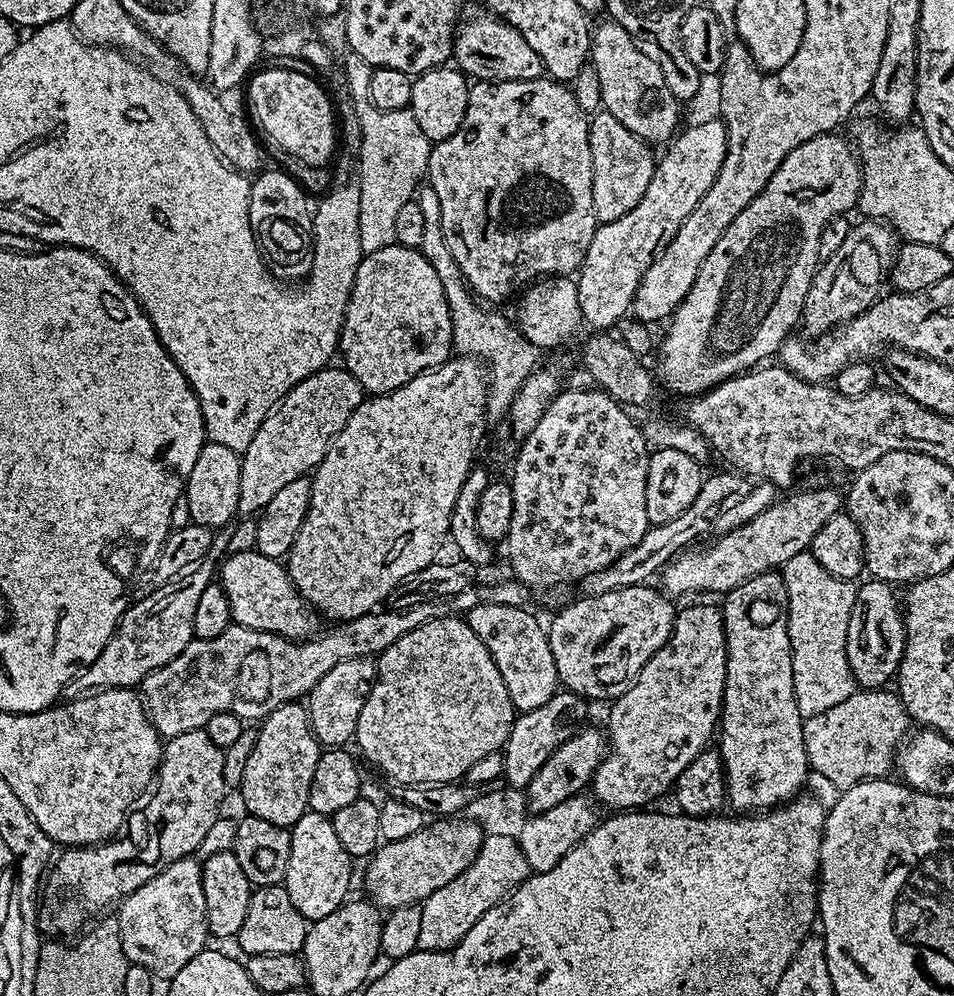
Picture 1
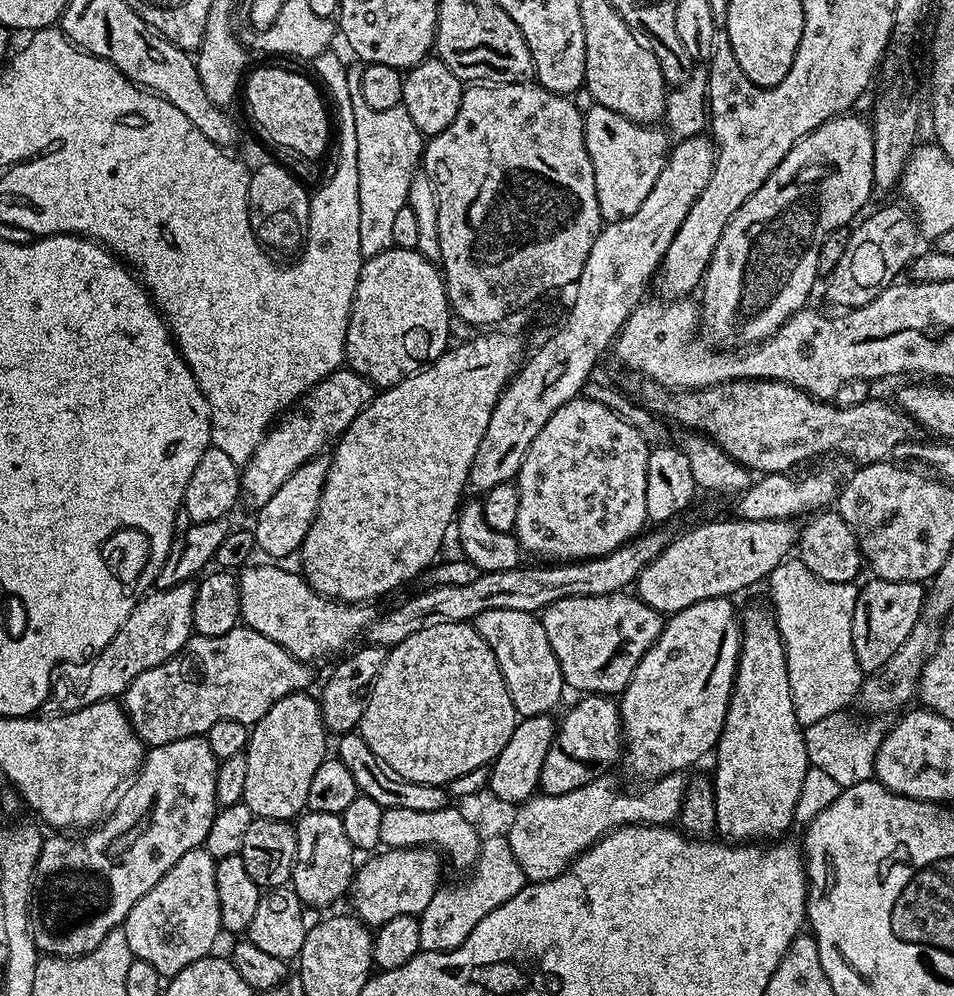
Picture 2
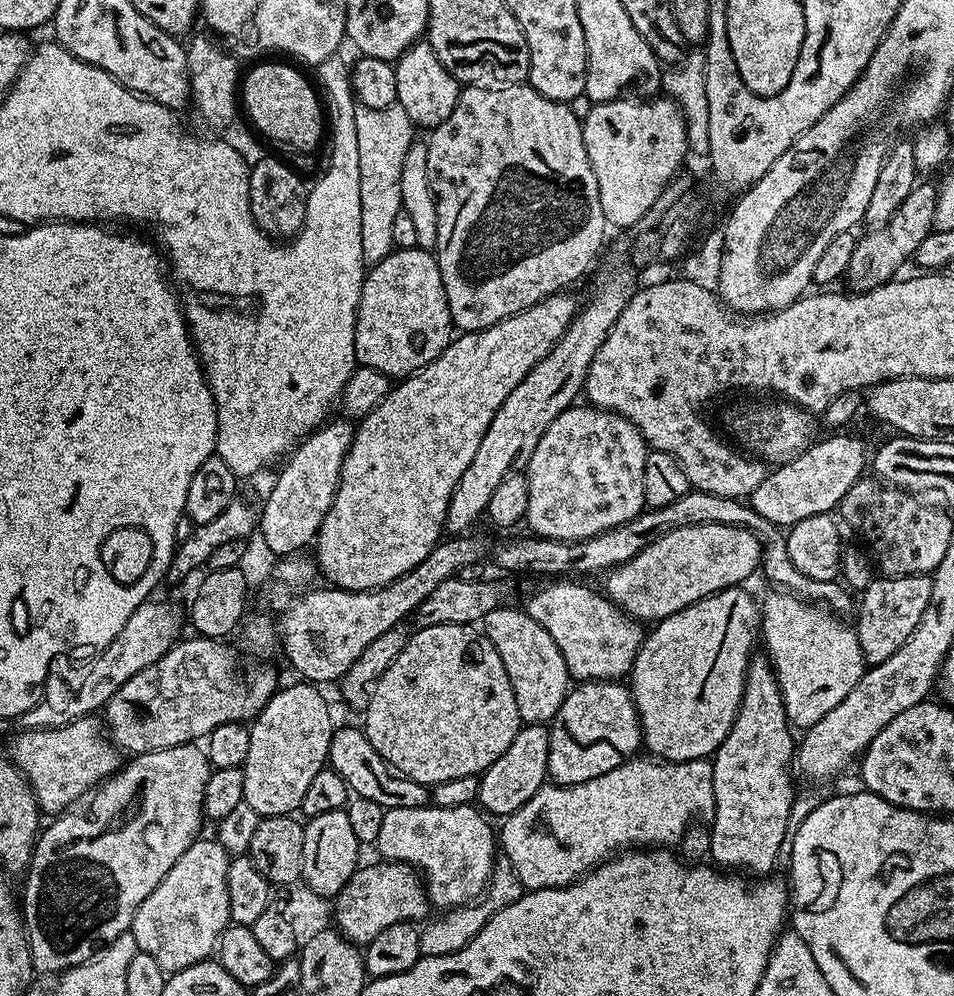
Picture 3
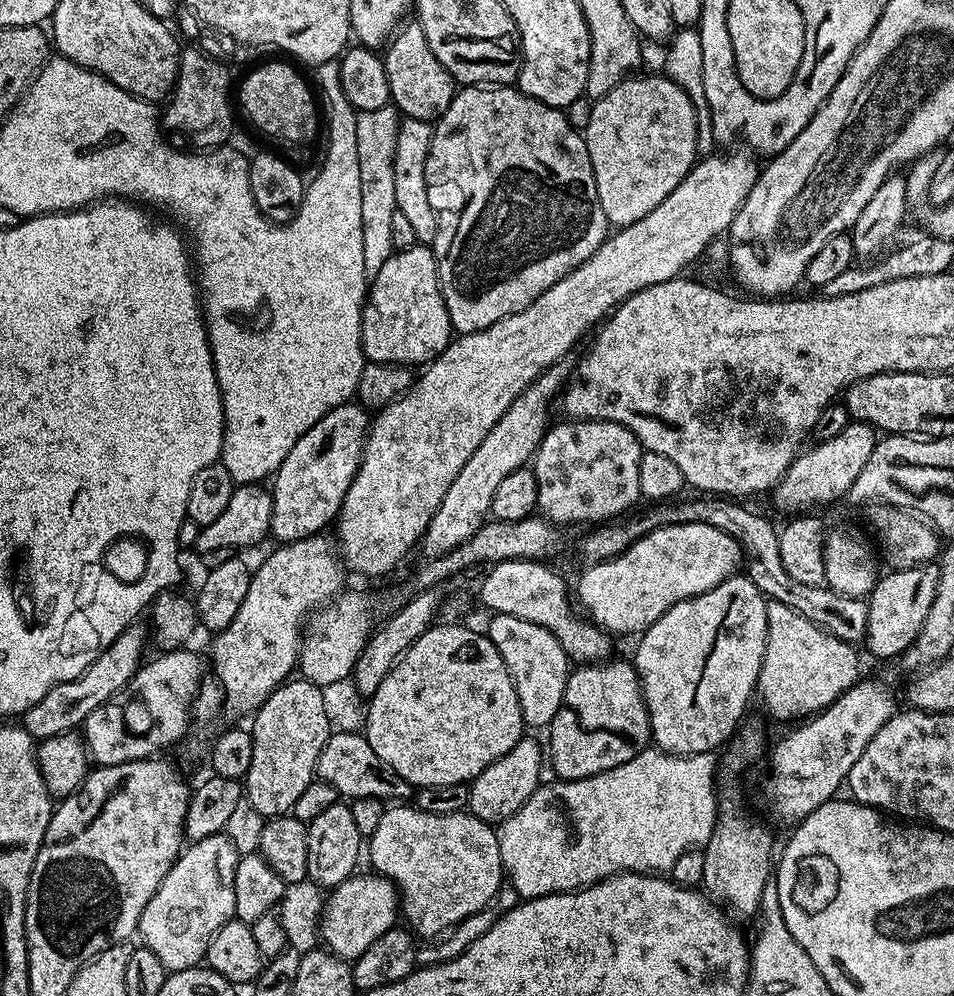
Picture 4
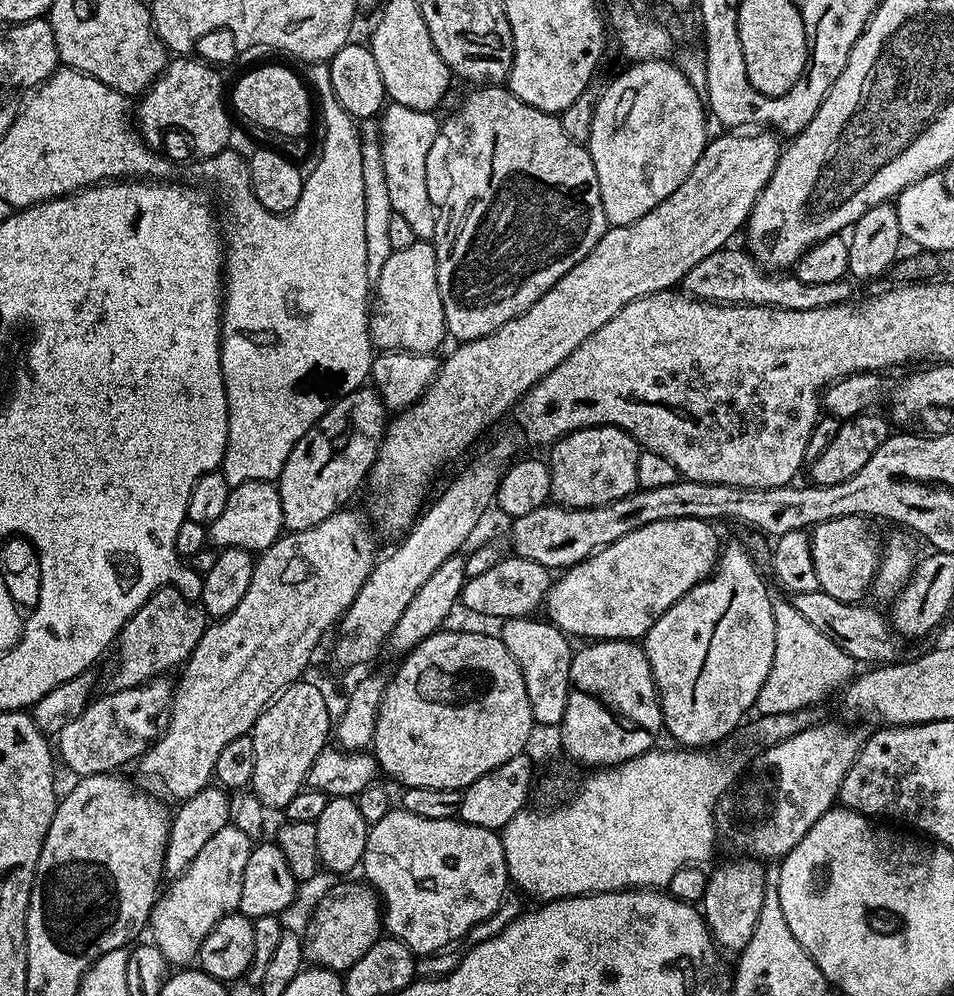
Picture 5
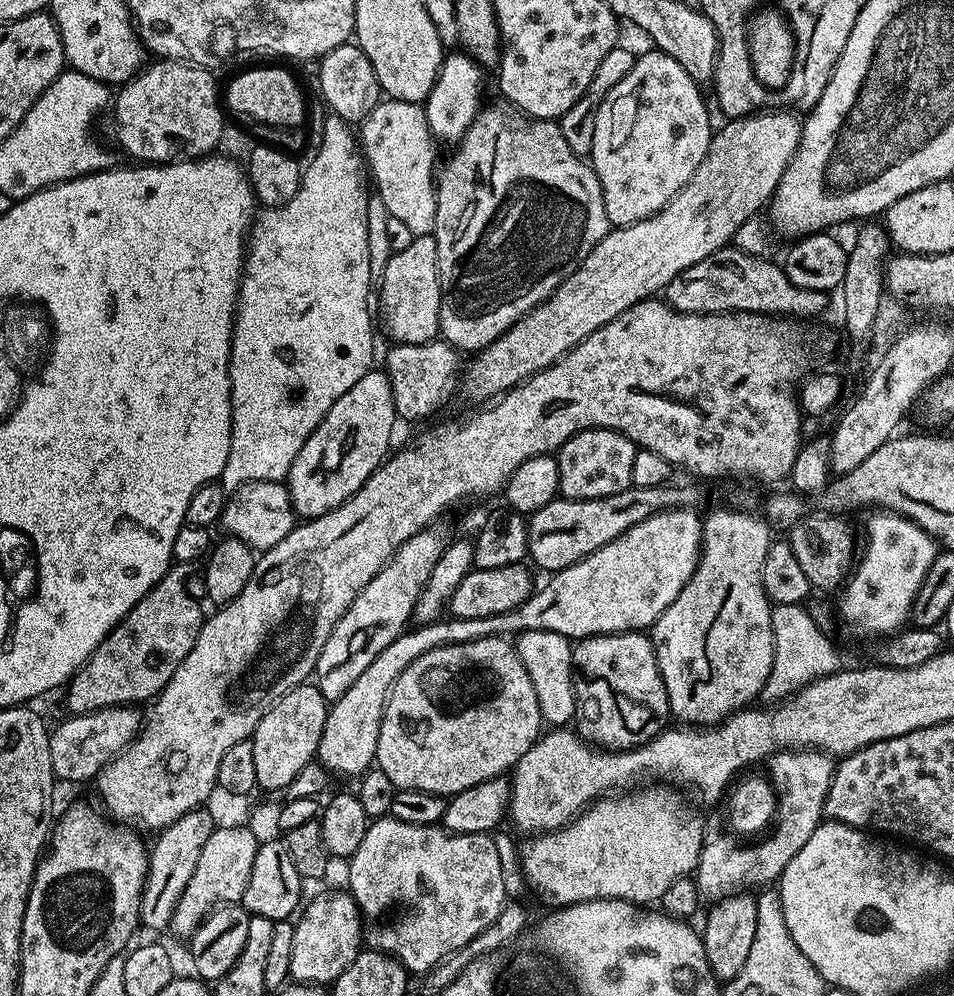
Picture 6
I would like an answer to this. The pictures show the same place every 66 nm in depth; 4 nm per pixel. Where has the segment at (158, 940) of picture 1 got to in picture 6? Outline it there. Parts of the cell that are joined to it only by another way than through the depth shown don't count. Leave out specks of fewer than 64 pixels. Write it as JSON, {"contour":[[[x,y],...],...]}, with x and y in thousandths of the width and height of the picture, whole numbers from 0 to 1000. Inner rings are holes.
{"contour":[[[263,830],[230,831],[220,837],[216,849],[212,849],[212,857],[208,861],[208,869],[203,869],[203,882],[191,894],[191,902],[187,902],[187,910],[180,919],[178,936],[184,940],[200,942],[223,912],[233,908],[246,908],[255,905],[258,886],[262,886],[262,873],[266,873],[266,861],[270,850],[270,842],[263,835]]]}

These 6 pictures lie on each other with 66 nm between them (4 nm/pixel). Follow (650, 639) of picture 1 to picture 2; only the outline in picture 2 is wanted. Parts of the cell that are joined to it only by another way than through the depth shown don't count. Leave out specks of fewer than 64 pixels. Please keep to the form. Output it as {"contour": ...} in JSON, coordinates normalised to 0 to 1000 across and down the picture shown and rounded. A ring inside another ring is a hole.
{"contour":[[[653,593],[642,594],[637,598],[589,600],[570,611],[568,626],[572,633],[572,641],[577,641],[581,661],[585,661],[585,669],[589,673],[592,688],[599,694],[601,691],[602,694],[608,695],[604,697],[640,700],[643,697],[653,696],[669,665],[673,665],[677,653],[681,653],[681,649],[686,649],[686,645],[692,640],[698,622],[693,615],[677,608],[677,604],[673,604],[670,598]]]}

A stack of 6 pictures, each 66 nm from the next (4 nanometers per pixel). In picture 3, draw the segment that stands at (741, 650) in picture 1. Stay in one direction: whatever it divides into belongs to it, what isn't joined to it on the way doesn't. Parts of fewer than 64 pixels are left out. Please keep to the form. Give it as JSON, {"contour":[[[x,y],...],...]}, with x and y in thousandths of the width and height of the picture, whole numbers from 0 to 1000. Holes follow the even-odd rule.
{"contour":[[[801,657],[789,658],[784,664],[784,676],[780,686],[780,696],[769,729],[748,757],[745,764],[748,785],[748,813],[744,820],[744,863],[747,868],[771,878],[783,878],[788,882],[801,882],[813,867],[818,850],[823,850],[828,839],[826,822],[830,819],[830,802],[834,795],[830,792],[832,780],[832,756],[835,744],[824,721],[824,709],[820,705],[820,693],[813,684],[813,674]]]}

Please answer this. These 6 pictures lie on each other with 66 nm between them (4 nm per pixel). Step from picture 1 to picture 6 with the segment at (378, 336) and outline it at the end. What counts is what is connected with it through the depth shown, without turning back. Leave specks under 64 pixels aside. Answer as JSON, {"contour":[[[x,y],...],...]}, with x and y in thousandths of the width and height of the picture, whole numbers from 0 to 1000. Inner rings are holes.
{"contour":[[[456,236],[433,237],[426,251],[411,254],[405,263],[396,295],[398,295],[398,313],[403,316],[403,329],[407,332],[408,342],[416,345],[445,345],[448,341],[458,340],[461,331],[461,276]]]}

